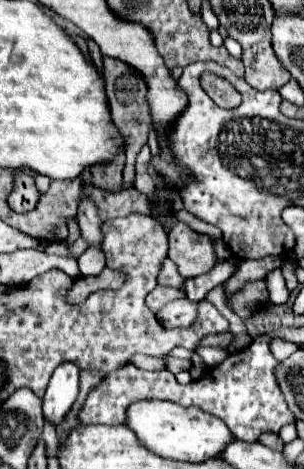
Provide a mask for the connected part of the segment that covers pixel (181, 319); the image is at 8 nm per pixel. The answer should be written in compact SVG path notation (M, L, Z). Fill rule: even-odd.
M178 299L160 309L156 313L156 319L164 327L188 327L196 321L196 311L198 311L198 301Z

